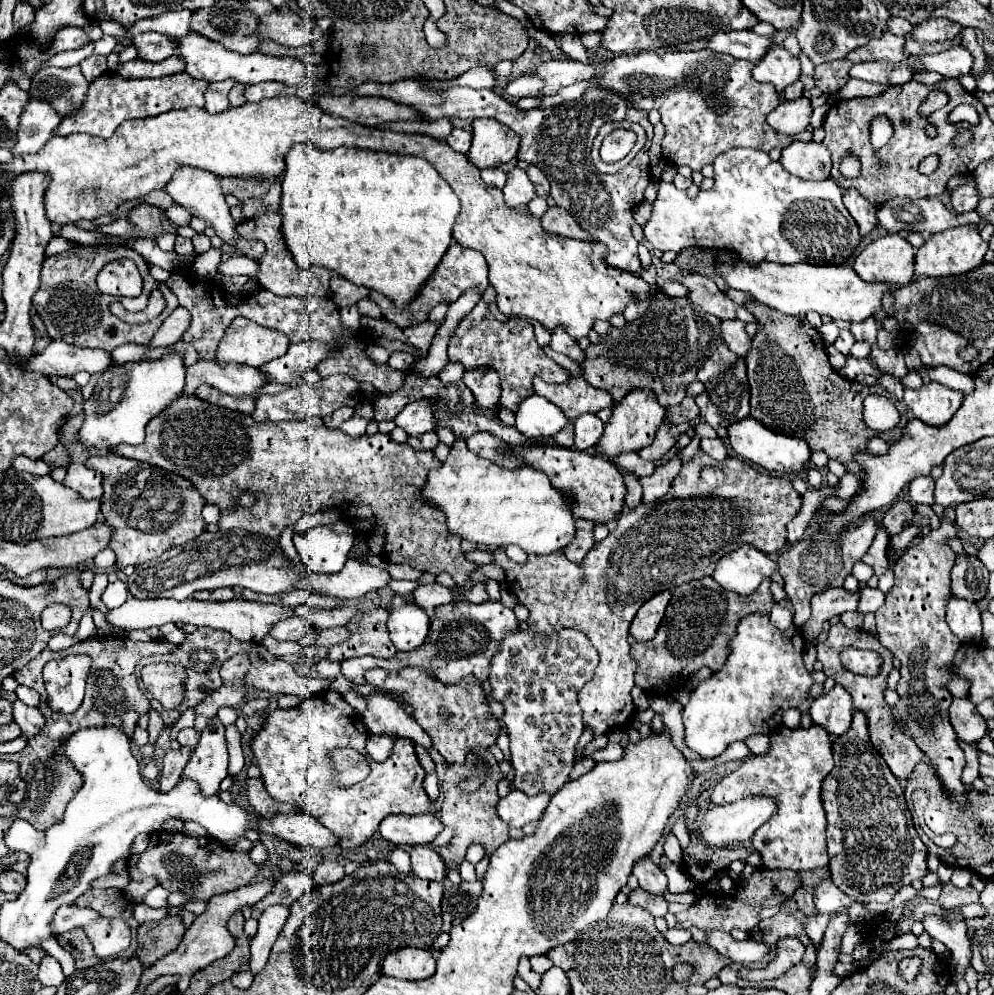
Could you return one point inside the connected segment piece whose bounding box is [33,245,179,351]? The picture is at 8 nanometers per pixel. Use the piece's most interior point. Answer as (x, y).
(73, 309)

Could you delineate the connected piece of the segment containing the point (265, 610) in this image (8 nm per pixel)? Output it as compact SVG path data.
M127 599L121 607L111 609L107 613L107 623L113 629L119 631L131 631L131 629L147 629L147 627L161 627L165 623L193 623L197 627L207 625L213 629L225 629L229 631L235 639L239 641L253 641L261 643L263 637L267 635L269 627L273 623L287 619L291 615L291 607L283 605L265 605L265 603L255 603L255 601L245 601L245 599L231 599L231 601L195 601L183 599Z

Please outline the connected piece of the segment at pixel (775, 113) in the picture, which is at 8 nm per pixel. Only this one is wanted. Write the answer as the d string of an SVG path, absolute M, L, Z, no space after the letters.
M807 97L797 99L795 103L783 101L777 109L773 109L767 115L767 123L777 131L785 135L797 135L809 127L811 121L811 101Z

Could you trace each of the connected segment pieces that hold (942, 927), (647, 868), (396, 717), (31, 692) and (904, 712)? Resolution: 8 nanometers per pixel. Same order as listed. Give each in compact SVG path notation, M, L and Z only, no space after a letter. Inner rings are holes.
M927 915L927 917L923 917L923 927L933 939L941 941L951 951L953 975L963 977L965 969L969 967L969 961L971 961L971 951L969 951L971 939L967 937L965 919L945 921L939 915Z
M643 857L633 865L633 875L637 877L639 887L643 887L645 891L651 891L651 893L665 893L667 891L665 873L649 857Z
M369 695L367 711L363 713L363 725L369 735L389 735L389 737L409 737L421 747L431 747L431 739L425 731L409 717L391 697L387 695Z
M23 685L17 687L15 695L29 707L39 707L39 703L41 703L41 695L35 689L29 689L29 687L23 687Z
M941 519L941 529L929 531L919 543L903 551L895 565L895 585L887 593L883 607L875 611L875 621L879 643L901 661L899 701L891 707L893 721L925 753L929 767L941 781L943 793L953 801L957 811L965 813L971 805L961 781L965 757L949 723L953 695L947 689L947 683L955 677L953 661L961 647L961 641L955 639L945 621L947 599L951 597L951 569L957 559L957 553L949 547L949 539L953 537L959 537L953 521Z

